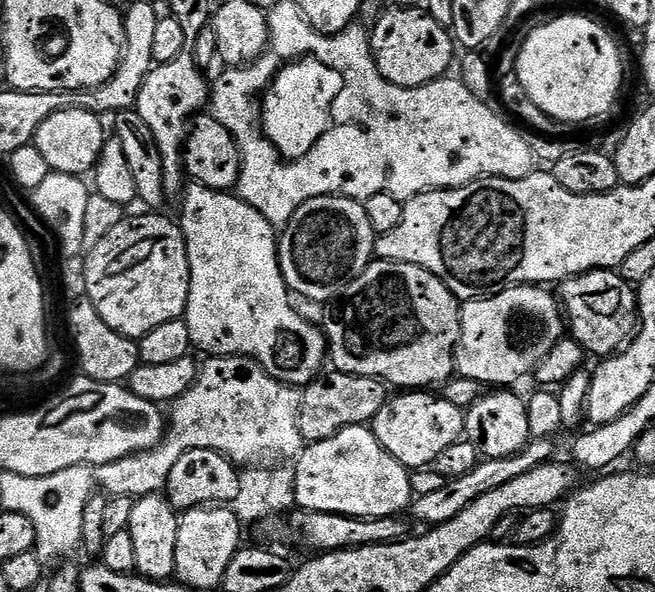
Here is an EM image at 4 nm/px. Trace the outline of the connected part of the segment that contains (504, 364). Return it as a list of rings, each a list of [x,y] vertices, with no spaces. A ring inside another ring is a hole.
[[[519,284],[513,288],[504,288],[492,296],[481,296],[478,300],[463,301],[460,310],[460,340],[456,344],[456,372],[466,378],[474,378],[474,382],[482,382],[486,386],[512,386],[515,380],[520,380],[523,376],[531,377],[536,371],[536,367],[554,350],[554,346],[559,340],[565,339],[566,336],[566,317],[562,311],[562,305],[555,295],[552,296],[547,287],[537,286],[534,284]]]

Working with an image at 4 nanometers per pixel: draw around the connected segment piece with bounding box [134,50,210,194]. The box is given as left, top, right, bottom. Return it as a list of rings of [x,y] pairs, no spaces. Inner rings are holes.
[[[185,50],[178,58],[174,58],[174,62],[156,64],[152,73],[146,78],[146,82],[142,82],[142,90],[136,99],[134,110],[142,118],[142,122],[146,122],[146,126],[150,126],[150,134],[154,134],[154,142],[158,142],[158,154],[162,154],[162,166],[164,167],[164,190],[168,194],[176,191],[179,193],[186,184],[184,142],[188,139],[188,129],[194,117],[203,109],[200,107],[203,104],[205,107],[210,100],[210,80],[203,75],[207,76],[196,63],[195,55],[191,51]]]

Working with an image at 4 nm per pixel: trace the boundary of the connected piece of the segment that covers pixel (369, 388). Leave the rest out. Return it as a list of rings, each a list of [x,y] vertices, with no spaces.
[[[325,371],[303,389],[300,397],[300,429],[304,439],[308,442],[325,440],[344,428],[371,425],[372,419],[389,398],[389,385],[382,380],[375,380],[373,376]]]

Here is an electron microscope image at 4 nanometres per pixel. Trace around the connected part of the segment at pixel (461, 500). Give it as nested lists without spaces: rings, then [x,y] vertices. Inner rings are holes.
[[[531,439],[527,446],[518,454],[506,458],[484,458],[470,470],[470,474],[462,474],[456,480],[445,480],[444,485],[431,494],[416,496],[410,505],[411,519],[422,520],[426,526],[435,526],[442,522],[450,522],[474,498],[482,498],[482,494],[490,494],[490,490],[498,490],[498,486],[506,486],[506,482],[526,474],[526,470],[534,470],[534,466],[542,466],[553,459],[553,441],[551,439]]]

